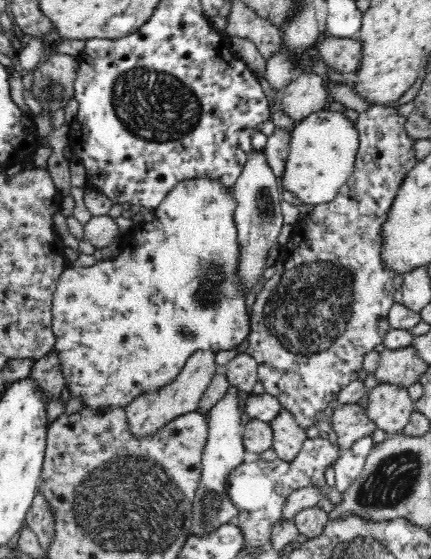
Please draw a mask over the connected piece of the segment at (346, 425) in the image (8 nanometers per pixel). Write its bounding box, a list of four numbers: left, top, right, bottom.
[331,402,376,451]

